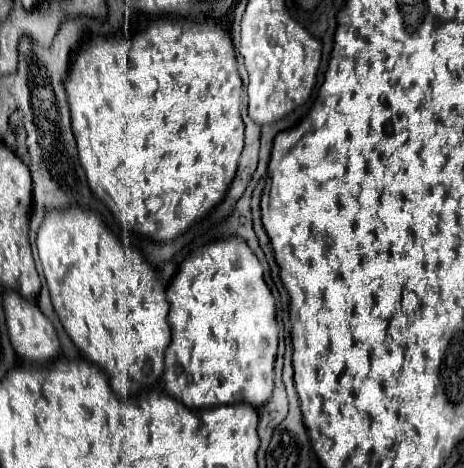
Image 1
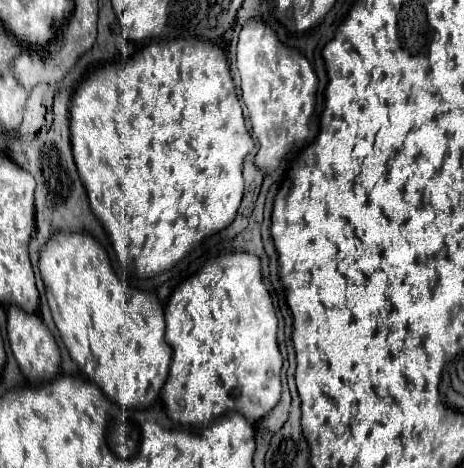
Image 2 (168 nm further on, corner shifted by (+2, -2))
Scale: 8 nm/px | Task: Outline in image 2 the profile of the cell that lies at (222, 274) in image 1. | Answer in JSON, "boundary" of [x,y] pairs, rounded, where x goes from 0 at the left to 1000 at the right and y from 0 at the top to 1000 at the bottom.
{"boundary":[[[530,536],[483,545],[457,571],[431,575],[418,592],[375,618],[358,652],[358,733],[371,741],[371,780],[349,831],[349,857],[366,895],[384,908],[457,904],[491,878],[526,878],[543,900],[582,882],[603,857],[608,763],[595,733],[599,682],[586,635],[565,605],[560,553]]]}

